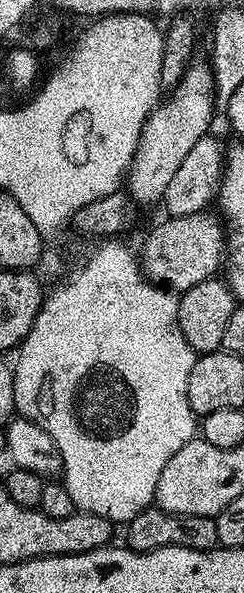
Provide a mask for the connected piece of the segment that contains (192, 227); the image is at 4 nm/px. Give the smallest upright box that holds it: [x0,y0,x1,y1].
[139,211,227,293]

